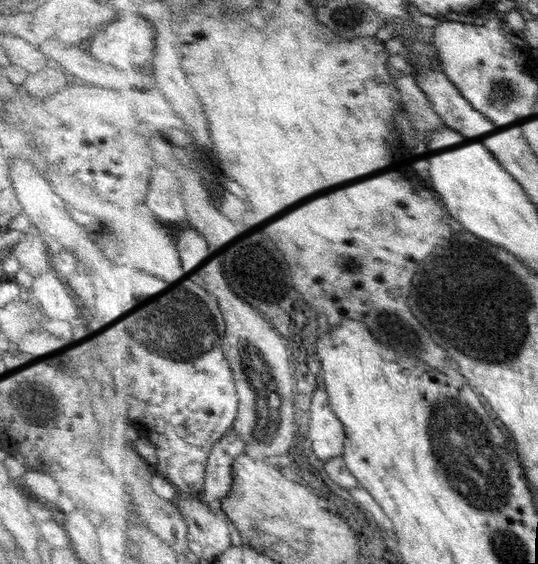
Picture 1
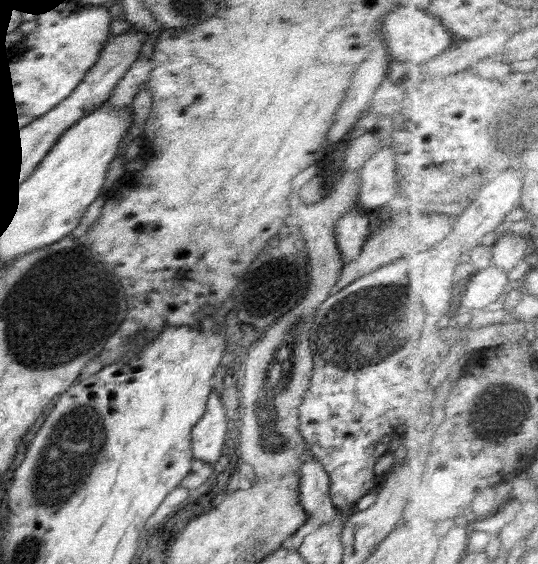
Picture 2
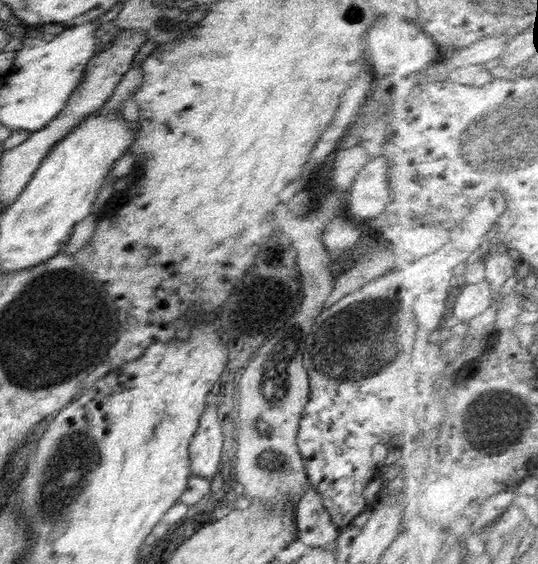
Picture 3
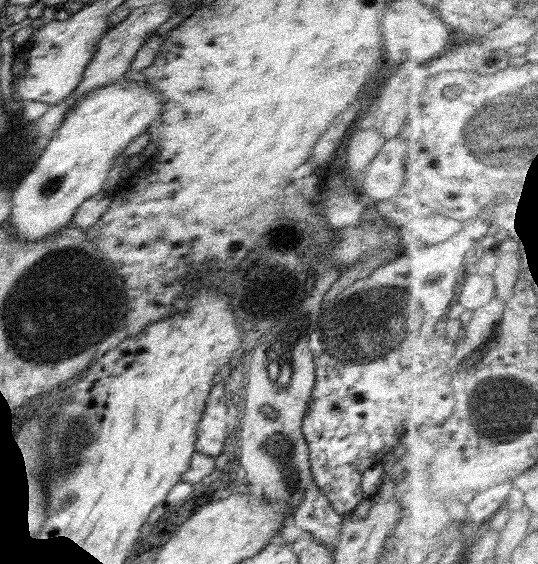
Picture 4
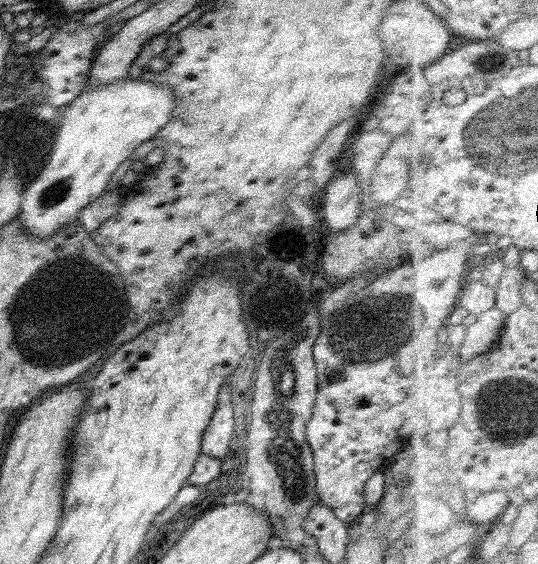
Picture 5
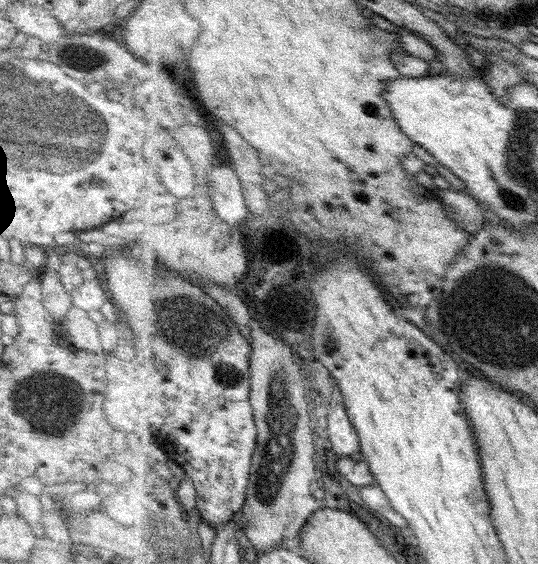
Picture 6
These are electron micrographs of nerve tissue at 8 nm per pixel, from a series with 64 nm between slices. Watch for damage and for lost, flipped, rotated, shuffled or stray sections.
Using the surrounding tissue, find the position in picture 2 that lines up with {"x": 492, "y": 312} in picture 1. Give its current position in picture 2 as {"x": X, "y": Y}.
{"x": 41, "y": 320}

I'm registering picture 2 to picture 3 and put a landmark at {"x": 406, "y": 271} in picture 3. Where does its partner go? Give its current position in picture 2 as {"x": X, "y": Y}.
{"x": 415, "y": 258}

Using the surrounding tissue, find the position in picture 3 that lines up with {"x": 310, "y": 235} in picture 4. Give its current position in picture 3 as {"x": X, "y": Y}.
{"x": 300, "y": 251}

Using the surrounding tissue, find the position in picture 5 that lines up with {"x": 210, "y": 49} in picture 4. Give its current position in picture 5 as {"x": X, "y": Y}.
{"x": 212, "y": 55}

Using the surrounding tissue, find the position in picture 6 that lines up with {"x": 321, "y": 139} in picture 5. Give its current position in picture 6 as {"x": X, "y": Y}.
{"x": 247, "y": 140}

